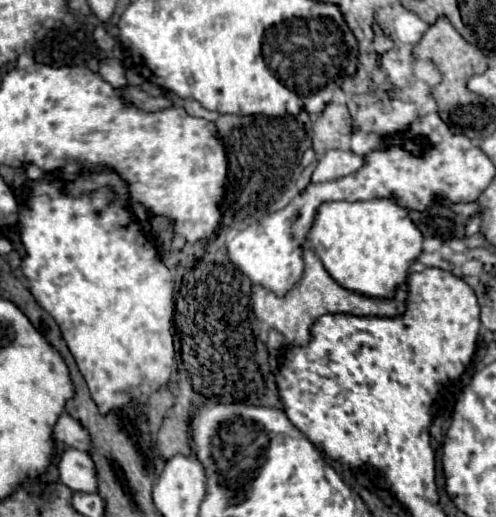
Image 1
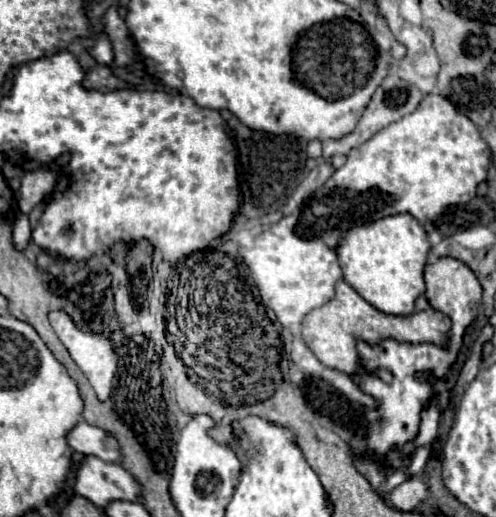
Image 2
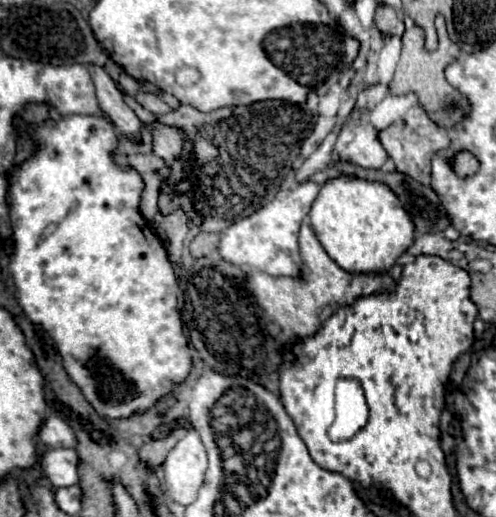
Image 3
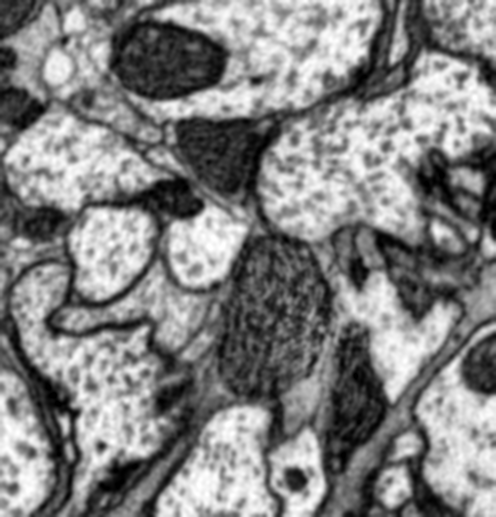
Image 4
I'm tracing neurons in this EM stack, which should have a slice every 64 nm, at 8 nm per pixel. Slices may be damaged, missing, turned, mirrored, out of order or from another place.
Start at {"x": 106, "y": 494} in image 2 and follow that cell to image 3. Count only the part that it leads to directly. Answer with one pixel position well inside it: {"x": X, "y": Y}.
{"x": 59, "y": 465}

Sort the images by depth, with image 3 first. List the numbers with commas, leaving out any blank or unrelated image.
3, 1, 4, 2

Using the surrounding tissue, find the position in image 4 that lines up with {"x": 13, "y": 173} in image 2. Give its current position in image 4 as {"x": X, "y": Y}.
{"x": 492, "y": 169}

